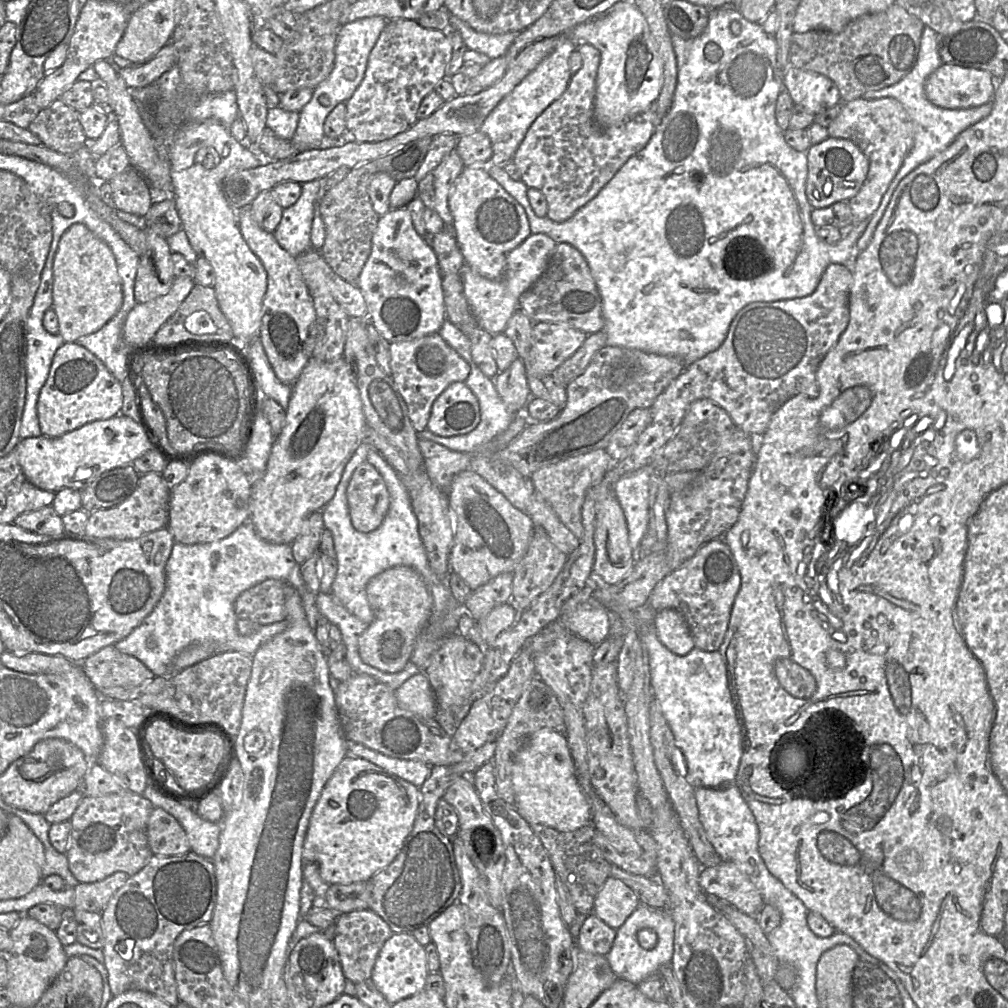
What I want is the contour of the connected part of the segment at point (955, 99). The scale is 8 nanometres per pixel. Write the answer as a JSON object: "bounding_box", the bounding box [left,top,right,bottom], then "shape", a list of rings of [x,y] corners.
{"bounding_box":[925,63,997,109],"shape":[[[943,63],[925,81],[926,97],[947,109],[967,109],[993,101],[997,81],[987,71]]]}

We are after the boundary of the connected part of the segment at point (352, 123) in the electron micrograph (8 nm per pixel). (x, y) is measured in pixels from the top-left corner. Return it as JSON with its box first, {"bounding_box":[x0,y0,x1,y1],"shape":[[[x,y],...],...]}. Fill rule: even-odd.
{"bounding_box":[346,19,452,142],"shape":[[[394,19],[388,21],[386,27],[382,30],[375,46],[373,47],[367,62],[367,67],[363,80],[355,90],[354,94],[348,99],[346,104],[346,136],[352,138],[357,142],[380,142],[383,140],[390,139],[397,134],[409,129],[417,120],[417,111],[424,97],[430,92],[435,90],[437,83],[445,77],[445,70],[447,64],[450,61],[452,53],[452,46],[449,41],[446,32],[438,31],[435,29],[428,29],[422,27],[417,21],[411,19]]]}

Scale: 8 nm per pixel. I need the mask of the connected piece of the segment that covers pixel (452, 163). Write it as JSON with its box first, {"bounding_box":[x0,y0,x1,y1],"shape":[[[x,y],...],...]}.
{"bounding_box":[417,149,463,229],"shape":[[[454,149],[418,184],[417,197],[427,208],[439,214],[446,228],[452,229],[449,197],[463,169],[463,162]]]}

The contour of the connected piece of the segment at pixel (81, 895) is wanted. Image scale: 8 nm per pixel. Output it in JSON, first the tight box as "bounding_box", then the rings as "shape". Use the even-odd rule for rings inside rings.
{"bounding_box":[72,872,129,913],"shape":[[[116,872],[103,880],[93,883],[78,883],[74,887],[75,897],[72,909],[102,913],[109,900],[125,885],[129,876]]]}

